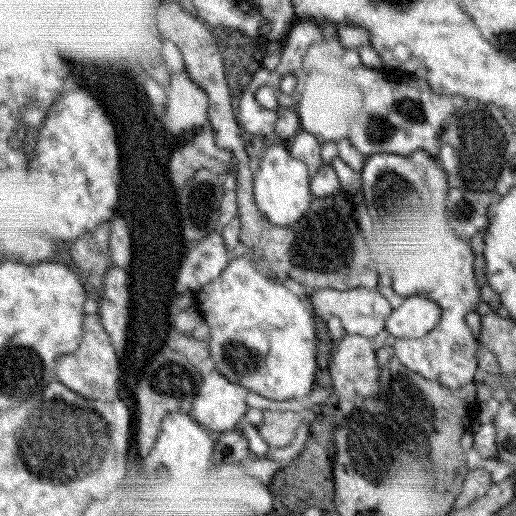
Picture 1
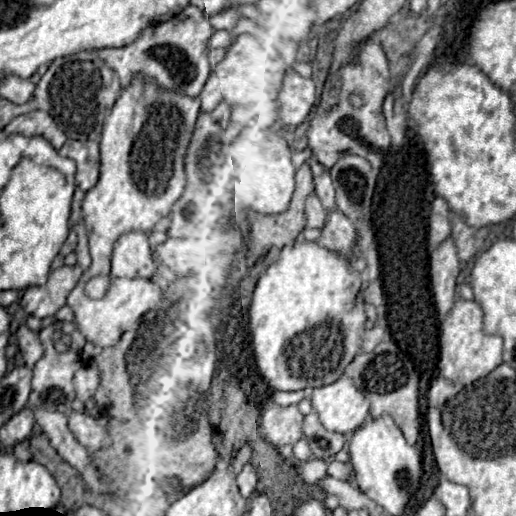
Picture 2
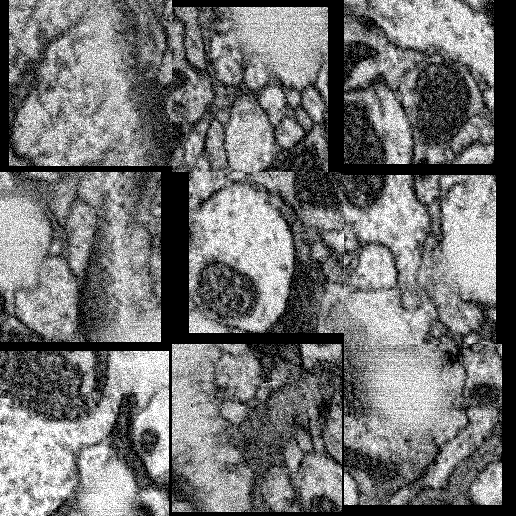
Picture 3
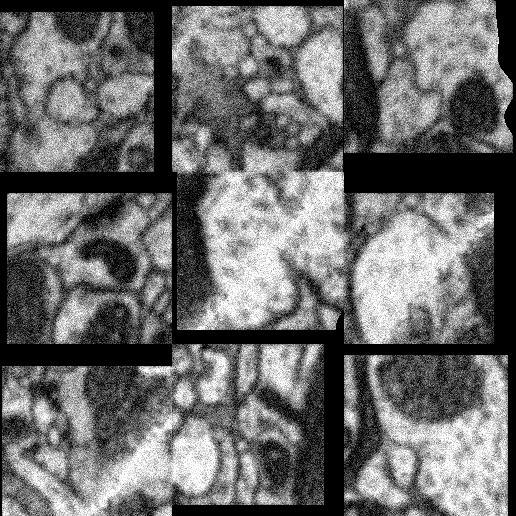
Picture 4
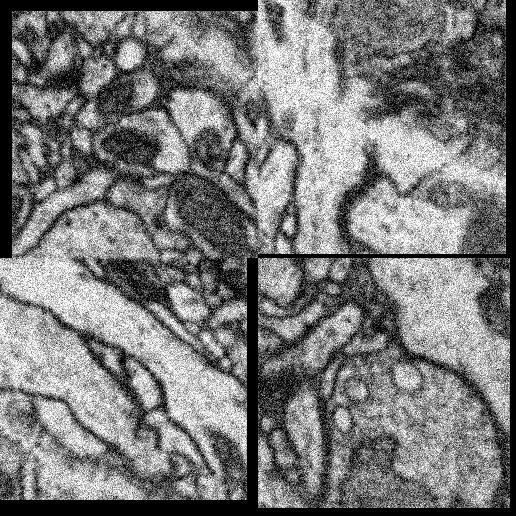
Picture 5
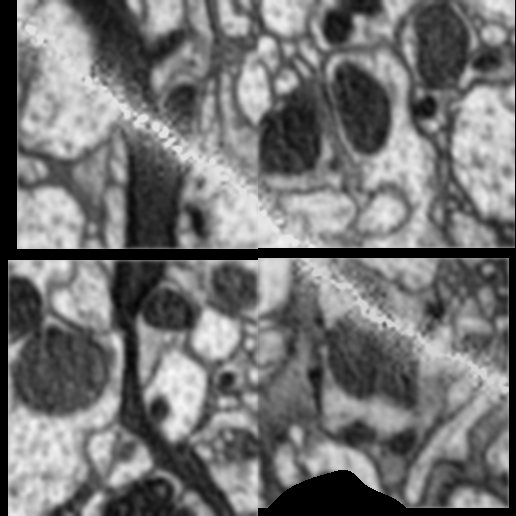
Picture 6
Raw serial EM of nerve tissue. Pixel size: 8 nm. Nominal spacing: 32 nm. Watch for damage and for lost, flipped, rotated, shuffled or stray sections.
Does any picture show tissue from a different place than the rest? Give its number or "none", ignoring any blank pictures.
5

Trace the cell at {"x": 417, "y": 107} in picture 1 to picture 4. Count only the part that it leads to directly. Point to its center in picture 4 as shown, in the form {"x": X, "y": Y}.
{"x": 106, "y": 252}

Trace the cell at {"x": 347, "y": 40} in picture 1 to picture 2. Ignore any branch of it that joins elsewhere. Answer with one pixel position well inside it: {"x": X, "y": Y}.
{"x": 225, "y": 21}

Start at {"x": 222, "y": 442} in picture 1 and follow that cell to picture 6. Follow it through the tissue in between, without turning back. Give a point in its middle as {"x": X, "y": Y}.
{"x": 231, "y": 376}

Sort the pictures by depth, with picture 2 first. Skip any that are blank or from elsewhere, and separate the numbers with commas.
2, 3, 4, 6, 1

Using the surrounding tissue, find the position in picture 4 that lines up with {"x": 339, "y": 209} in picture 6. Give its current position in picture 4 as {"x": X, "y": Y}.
{"x": 117, "y": 96}

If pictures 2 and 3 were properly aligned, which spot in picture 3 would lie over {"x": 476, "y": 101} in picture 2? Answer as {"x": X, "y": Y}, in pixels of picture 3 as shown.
{"x": 81, "y": 51}

